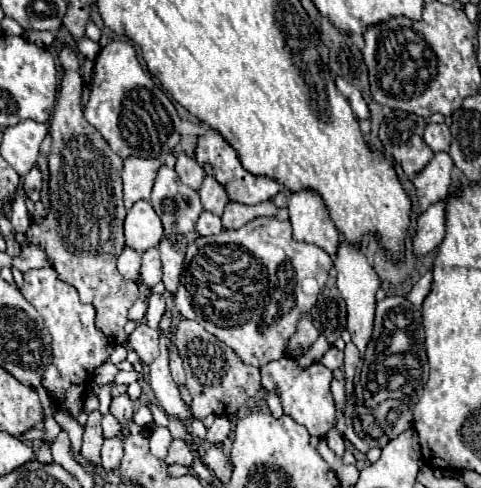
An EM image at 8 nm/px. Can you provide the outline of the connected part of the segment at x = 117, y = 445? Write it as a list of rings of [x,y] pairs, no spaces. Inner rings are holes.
[[[107,438],[101,448],[101,466],[107,472],[113,472],[123,458],[123,446],[119,438]]]

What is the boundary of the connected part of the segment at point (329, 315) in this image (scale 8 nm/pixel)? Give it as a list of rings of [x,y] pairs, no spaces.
[[[335,270],[329,272],[329,280],[321,292],[321,298],[309,312],[313,326],[317,326],[317,330],[329,340],[331,346],[345,330],[345,318],[347,318],[345,300],[341,298],[341,294],[335,286],[335,274],[337,274]]]

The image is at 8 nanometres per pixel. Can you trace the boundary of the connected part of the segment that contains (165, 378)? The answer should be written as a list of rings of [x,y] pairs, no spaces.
[[[167,310],[159,322],[159,356],[149,366],[149,384],[155,392],[155,398],[163,406],[163,410],[169,416],[175,416],[179,420],[187,420],[189,408],[183,404],[179,396],[179,388],[175,386],[171,372],[169,372],[169,346],[173,346],[171,334],[173,334],[173,314]]]

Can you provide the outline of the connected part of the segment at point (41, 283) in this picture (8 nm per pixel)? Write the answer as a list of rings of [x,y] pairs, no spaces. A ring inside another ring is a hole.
[[[51,266],[41,270],[29,270],[23,274],[21,294],[35,306],[35,310],[43,316],[45,326],[51,334],[53,360],[45,368],[43,386],[51,392],[57,406],[69,410],[75,418],[83,410],[83,398],[91,386],[95,370],[109,358],[113,344],[109,338],[95,328],[95,310],[91,304],[83,304],[77,296],[77,290],[59,280]]]

